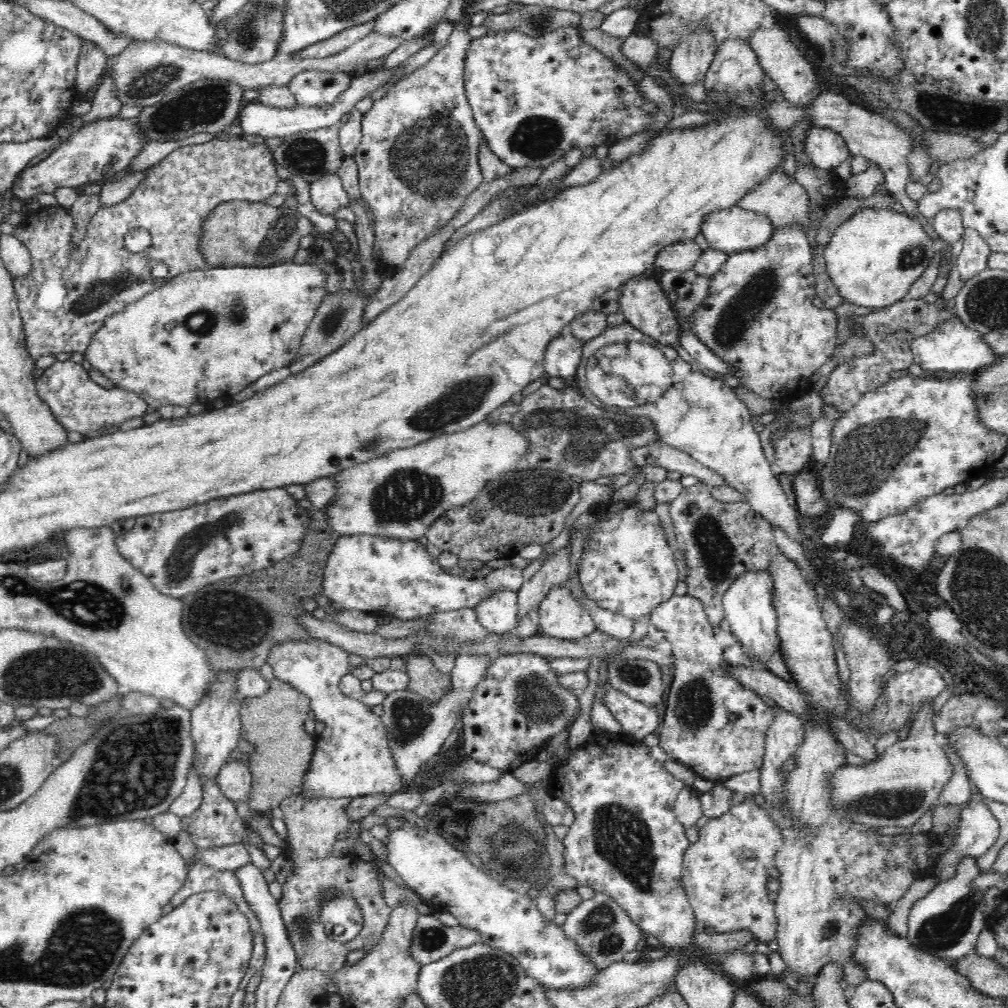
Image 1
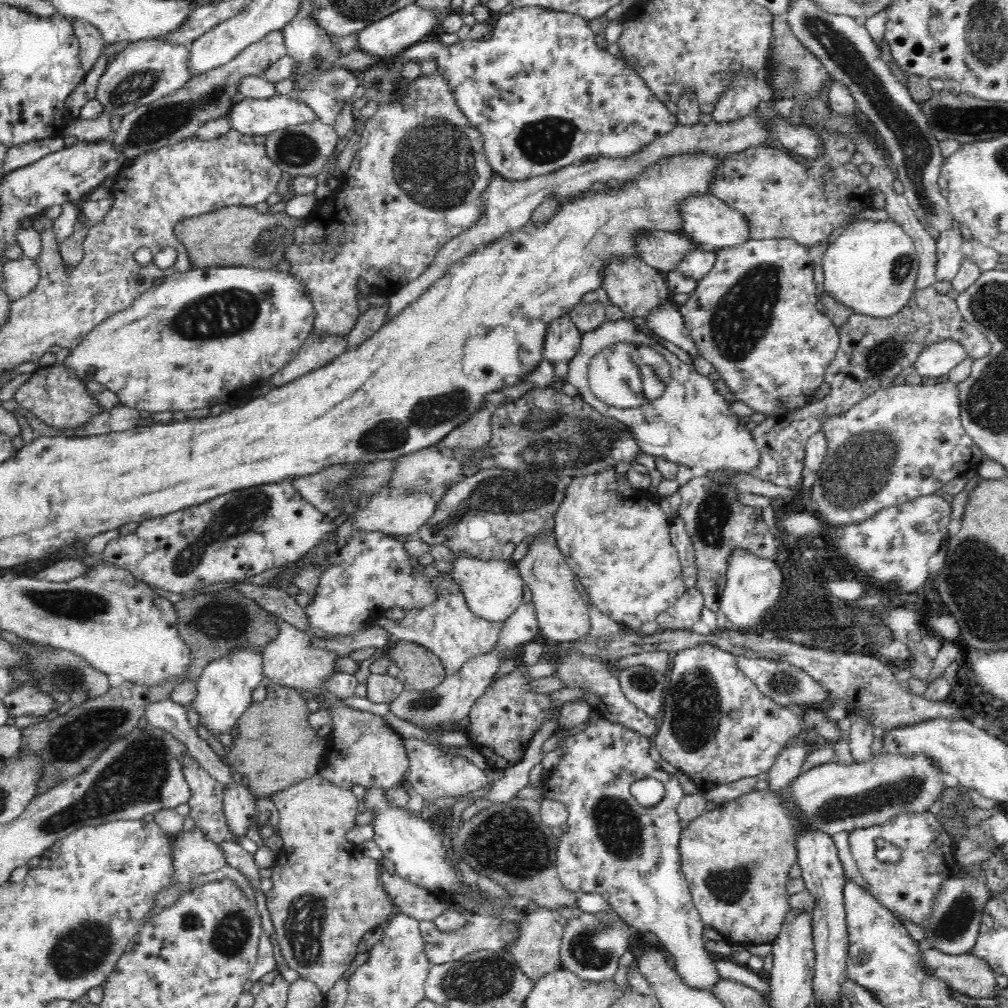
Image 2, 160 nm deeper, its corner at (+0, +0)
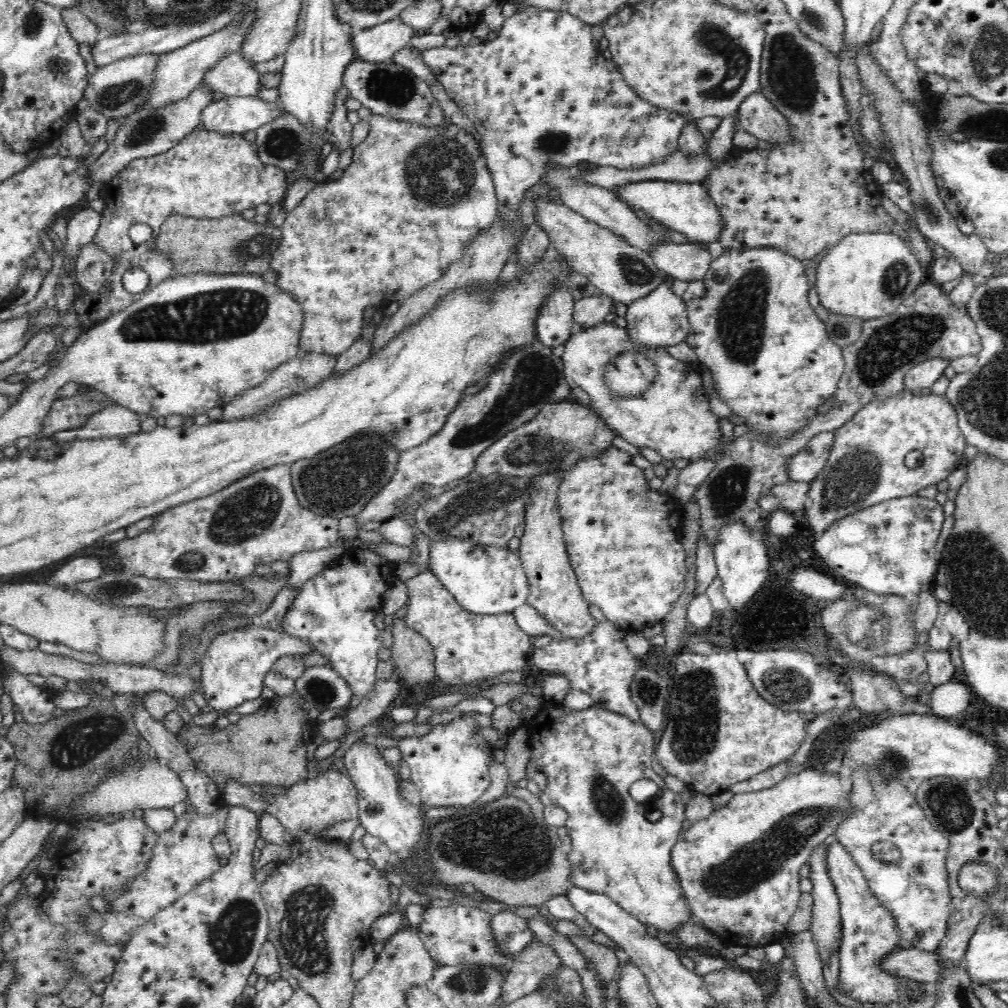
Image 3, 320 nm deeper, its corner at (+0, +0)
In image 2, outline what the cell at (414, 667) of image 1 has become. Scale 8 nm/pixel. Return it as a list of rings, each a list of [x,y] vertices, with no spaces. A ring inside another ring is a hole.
[[[398,641],[388,650],[388,657],[397,664],[407,687],[429,691],[447,676],[441,660],[428,649],[408,641]]]

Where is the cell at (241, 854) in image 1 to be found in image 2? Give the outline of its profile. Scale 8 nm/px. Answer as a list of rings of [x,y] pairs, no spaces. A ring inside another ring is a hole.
[[[195,826],[172,837],[172,851],[176,867],[175,886],[157,897],[157,905],[163,908],[173,906],[196,875],[217,872],[229,865],[226,851],[215,842],[206,840],[203,832]]]

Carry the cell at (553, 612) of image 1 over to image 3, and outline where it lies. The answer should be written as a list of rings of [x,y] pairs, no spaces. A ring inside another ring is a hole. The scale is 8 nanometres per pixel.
[[[554,475],[538,482],[540,492],[532,494],[532,502],[526,506],[526,530],[518,553],[529,580],[527,603],[564,639],[575,639],[585,637],[596,620],[588,611],[590,603],[584,599],[565,548],[561,517],[557,512],[557,494],[561,482],[562,479],[556,479]]]

